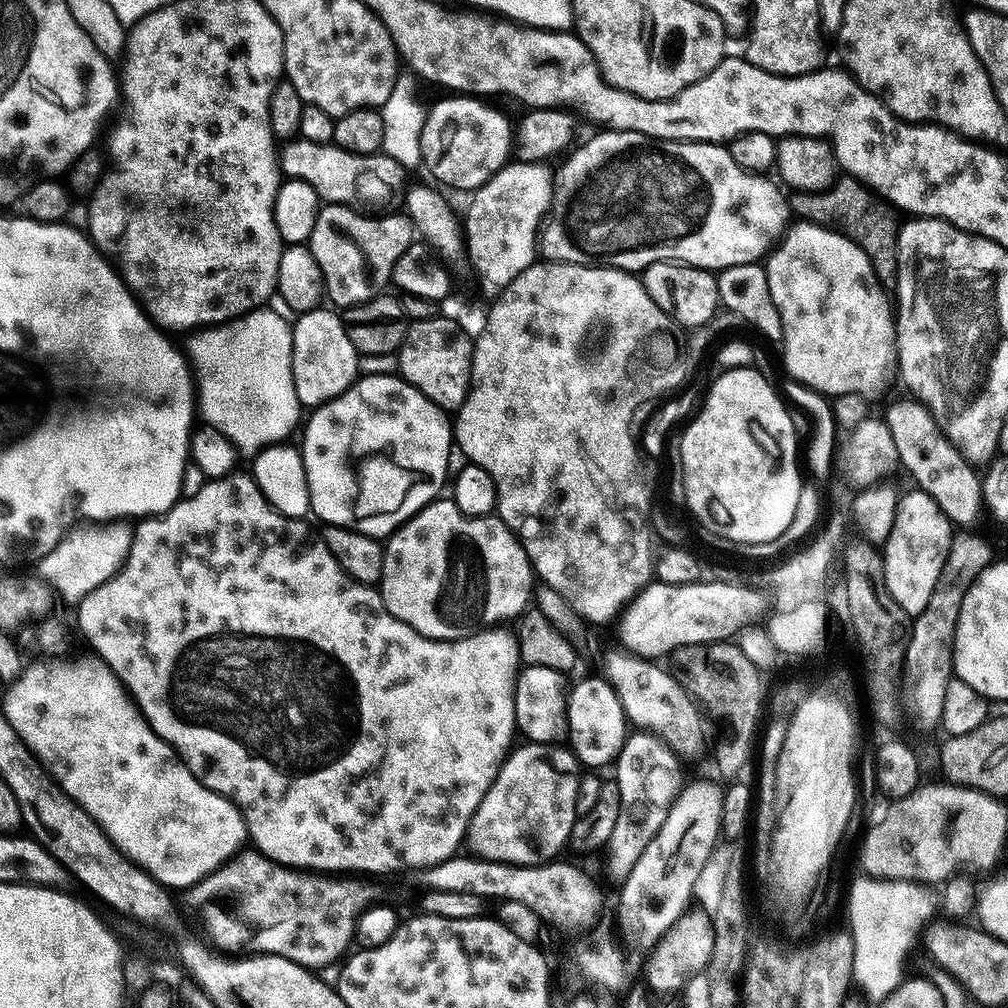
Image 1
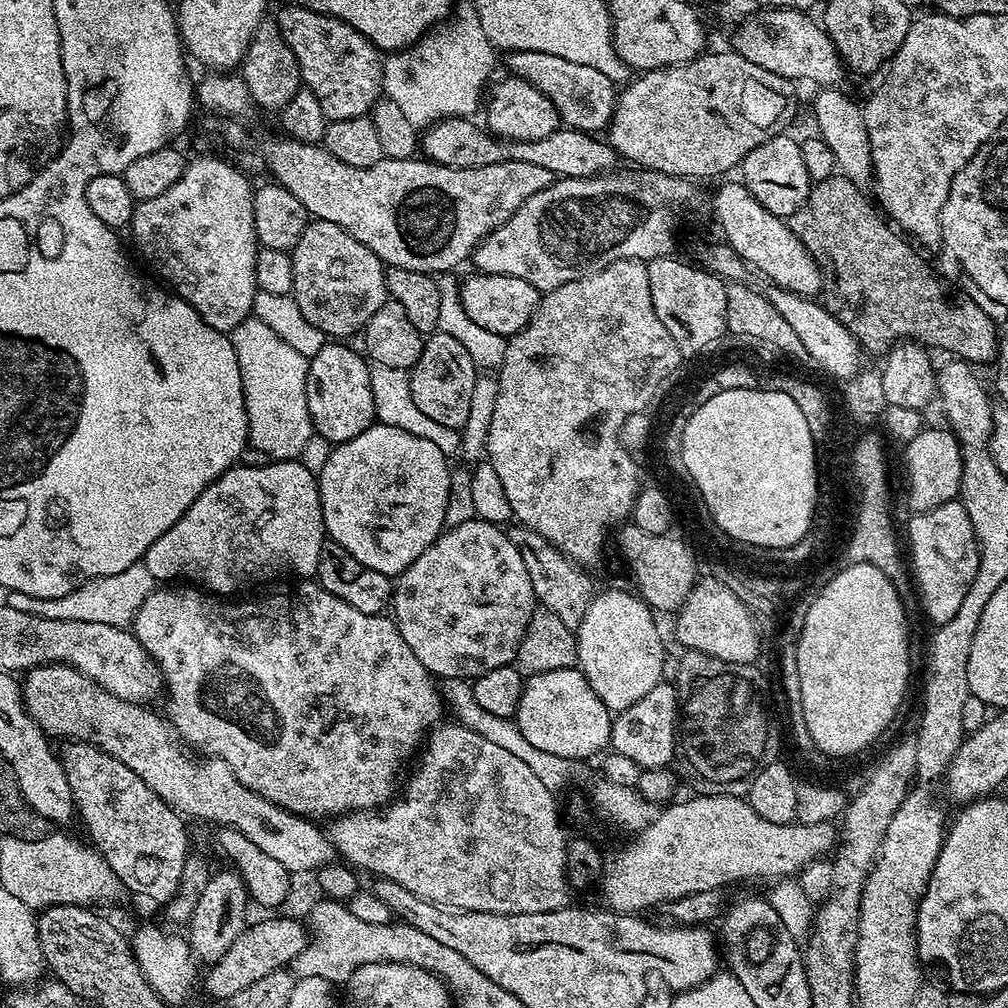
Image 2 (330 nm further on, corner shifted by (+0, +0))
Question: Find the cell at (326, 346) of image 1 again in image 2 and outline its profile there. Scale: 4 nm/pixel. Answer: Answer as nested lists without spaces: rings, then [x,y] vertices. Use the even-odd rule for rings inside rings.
[[[347,343],[323,344],[308,360],[306,374],[306,406],[310,410],[314,432],[326,438],[332,446],[345,444],[350,438],[362,434],[362,430],[377,419],[369,361],[359,351],[356,353],[344,344]]]

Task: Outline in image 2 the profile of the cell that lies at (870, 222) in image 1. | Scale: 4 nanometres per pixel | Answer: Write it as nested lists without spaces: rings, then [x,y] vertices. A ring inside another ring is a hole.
[[[843,174],[817,180],[808,191],[806,202],[786,220],[789,230],[808,247],[808,252],[815,257],[821,269],[832,275],[832,297],[826,300],[832,315],[842,322],[842,326],[846,326],[846,330],[856,335],[865,349],[887,349],[897,342],[909,340],[932,350],[945,348],[973,366],[991,365],[998,355],[997,321],[986,315],[983,307],[972,300],[966,301],[961,308],[951,304],[944,297],[944,288],[932,273],[931,266],[888,229],[889,221],[881,215],[877,205],[873,201],[872,205],[860,192],[863,192],[861,185]]]

